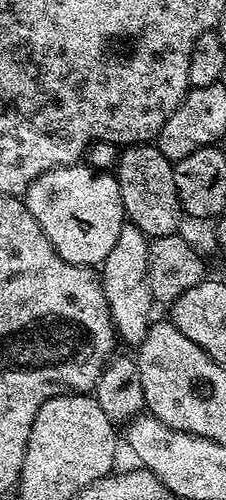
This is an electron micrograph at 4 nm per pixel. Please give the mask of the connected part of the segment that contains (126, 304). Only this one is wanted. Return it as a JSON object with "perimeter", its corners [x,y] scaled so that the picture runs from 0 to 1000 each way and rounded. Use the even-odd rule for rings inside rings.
{"perimeter":[[[544,448],[531,470],[513,470],[513,486],[496,502],[451,520],[442,532],[442,560],[469,604],[487,616],[487,636],[504,648],[518,680],[575,694],[602,694],[655,670],[673,648],[664,624],[690,618],[690,604],[659,582],[646,562],[659,514],[655,476],[597,450]]]}

